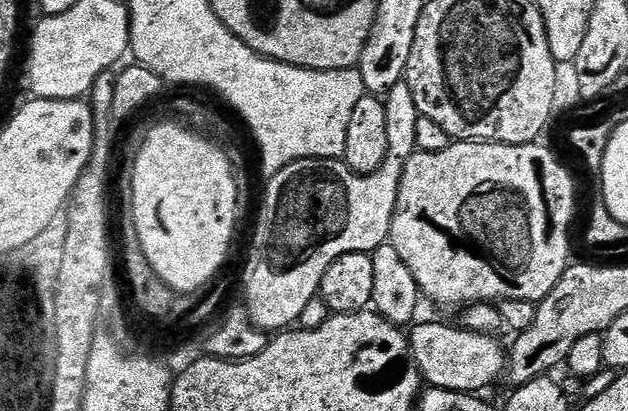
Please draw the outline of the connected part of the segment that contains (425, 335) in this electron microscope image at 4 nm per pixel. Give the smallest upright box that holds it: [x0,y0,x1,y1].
[410,322,506,394]

